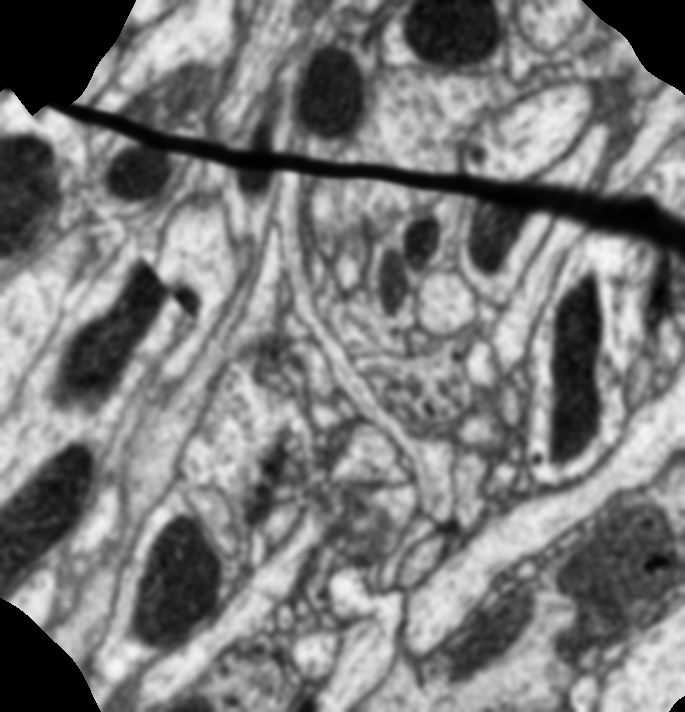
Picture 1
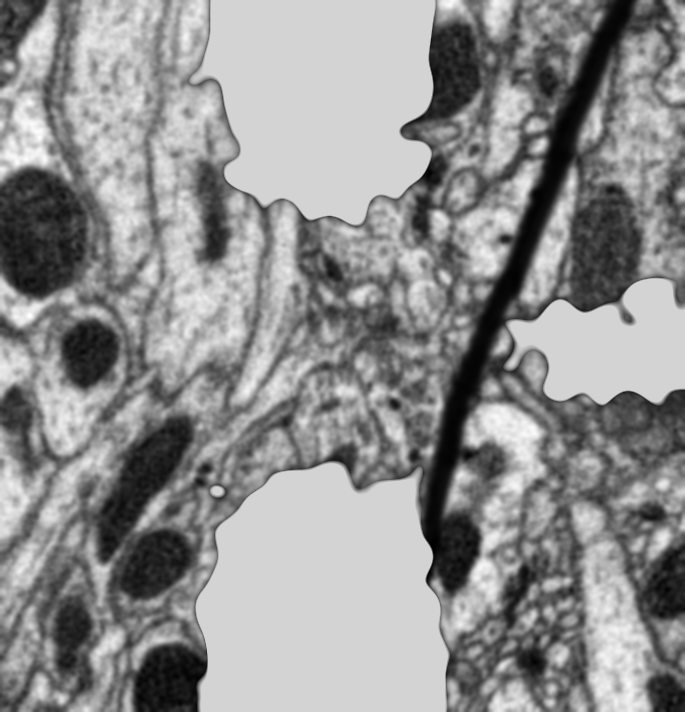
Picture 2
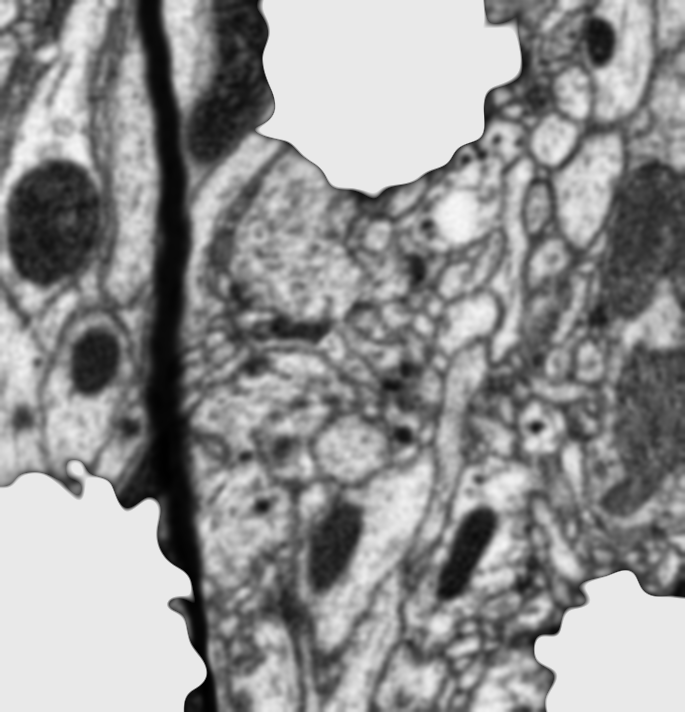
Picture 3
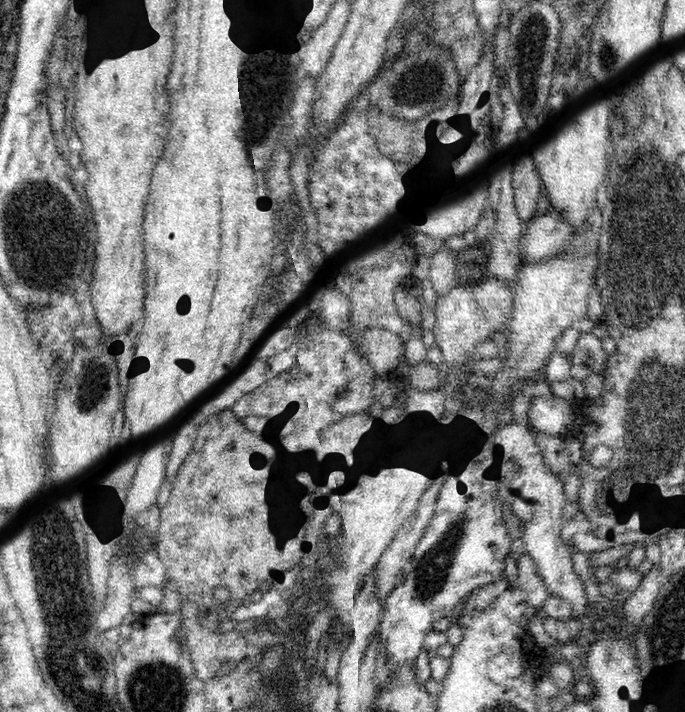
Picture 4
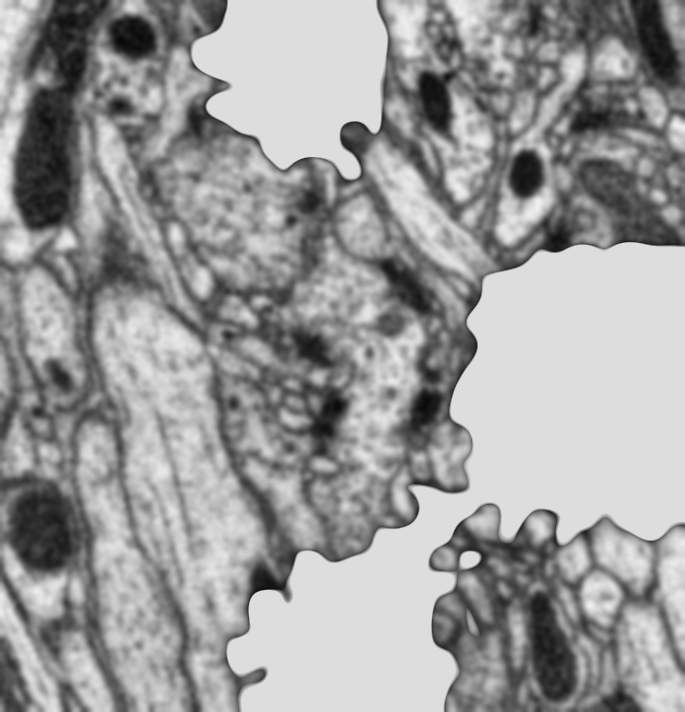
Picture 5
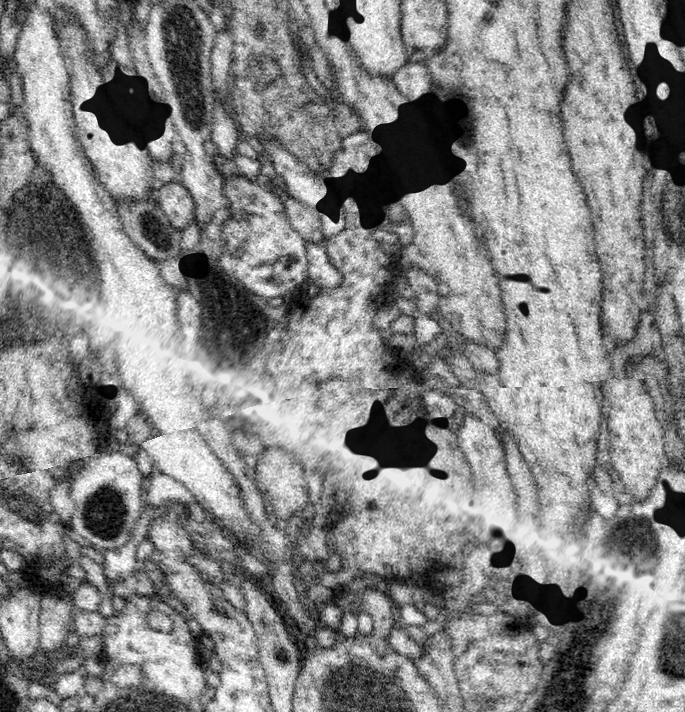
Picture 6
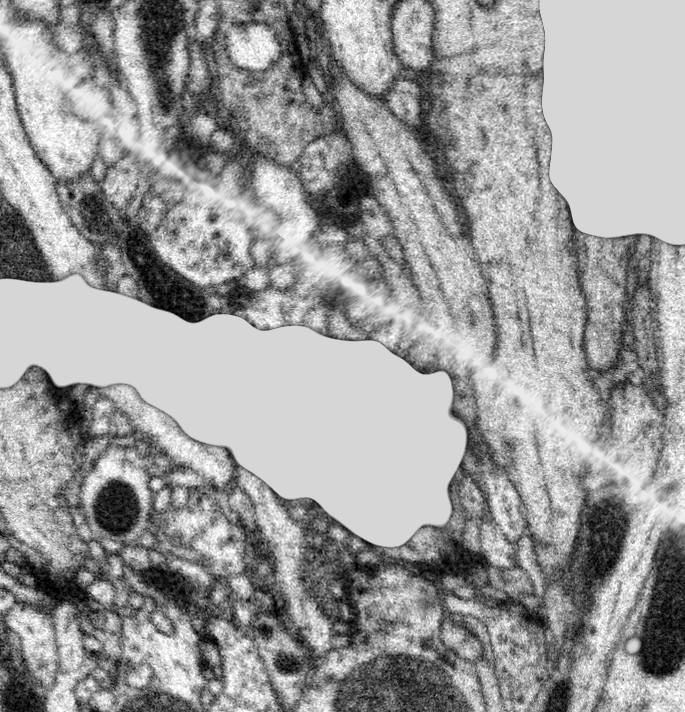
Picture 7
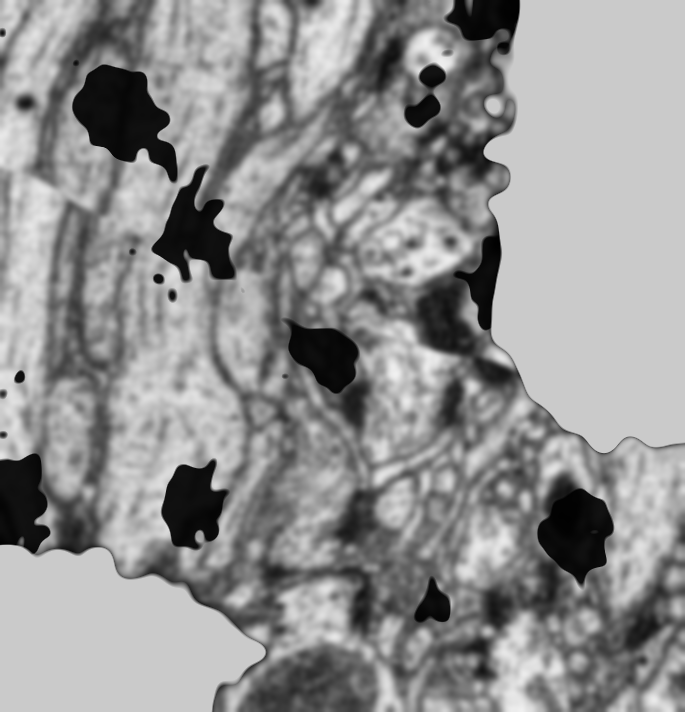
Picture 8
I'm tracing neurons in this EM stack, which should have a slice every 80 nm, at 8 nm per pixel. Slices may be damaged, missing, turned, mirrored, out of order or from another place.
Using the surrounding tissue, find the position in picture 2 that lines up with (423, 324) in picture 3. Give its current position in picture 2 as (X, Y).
(446, 363)

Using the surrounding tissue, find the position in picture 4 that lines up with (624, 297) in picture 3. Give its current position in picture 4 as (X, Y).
(630, 306)

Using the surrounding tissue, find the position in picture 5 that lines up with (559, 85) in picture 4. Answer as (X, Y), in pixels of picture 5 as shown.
(572, 619)

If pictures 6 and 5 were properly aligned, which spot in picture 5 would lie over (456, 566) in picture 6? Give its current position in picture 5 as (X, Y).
(178, 157)

